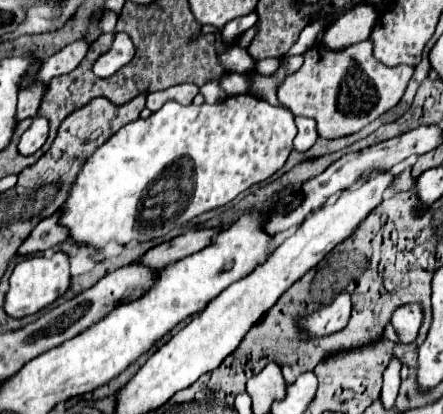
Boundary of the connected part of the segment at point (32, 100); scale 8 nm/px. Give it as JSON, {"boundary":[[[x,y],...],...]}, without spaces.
{"boundary":[[[32,84],[28,90],[20,90],[18,94],[18,110],[16,110],[16,120],[22,122],[24,118],[36,116],[36,110],[42,102],[42,92],[46,92],[44,86]]]}

